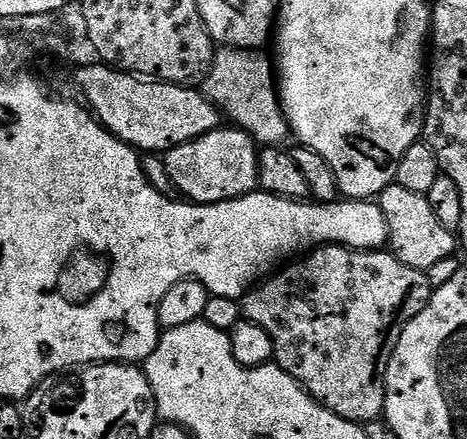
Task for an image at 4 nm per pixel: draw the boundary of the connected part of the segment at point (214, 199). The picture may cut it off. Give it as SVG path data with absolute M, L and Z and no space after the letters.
M221 128L190 140L163 155L164 167L175 189L187 201L212 208L235 198L245 198L260 185L260 150L251 134L239 128Z

